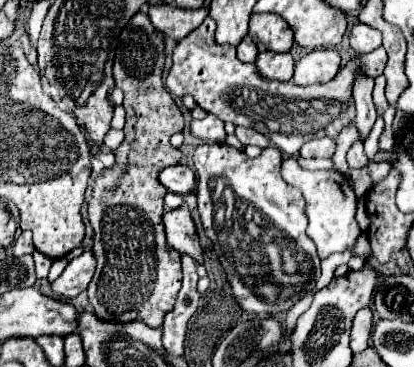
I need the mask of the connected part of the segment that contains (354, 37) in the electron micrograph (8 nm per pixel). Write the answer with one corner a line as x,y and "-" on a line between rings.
357,23
349,33
349,43
355,53
371,53
373,49
381,47
381,33
373,27

